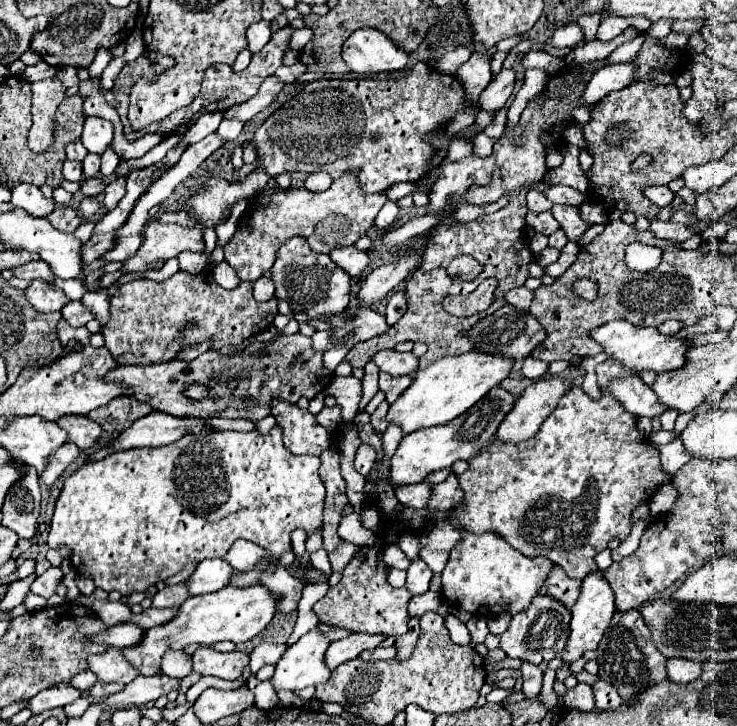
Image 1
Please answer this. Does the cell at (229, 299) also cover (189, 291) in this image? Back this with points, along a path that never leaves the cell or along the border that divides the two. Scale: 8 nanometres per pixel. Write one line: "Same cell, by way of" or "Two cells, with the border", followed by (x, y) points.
Same cell, by way of (210, 304)

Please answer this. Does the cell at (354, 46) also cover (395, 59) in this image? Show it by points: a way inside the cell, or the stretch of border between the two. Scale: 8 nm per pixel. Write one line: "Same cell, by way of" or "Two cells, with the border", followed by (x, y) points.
Same cell, by way of (354, 44)

